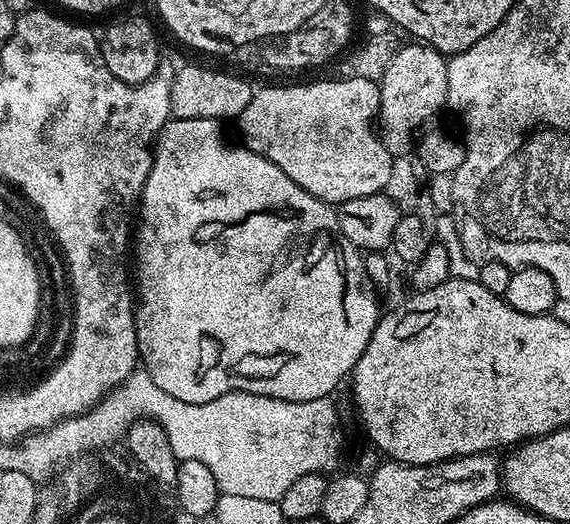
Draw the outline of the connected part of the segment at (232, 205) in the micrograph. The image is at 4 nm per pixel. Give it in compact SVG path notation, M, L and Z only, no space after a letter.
M170 119L160 128L160 136L154 142L150 175L140 193L138 220L134 225L134 289L138 294L134 308L139 360L150 379L158 383L166 395L174 395L174 399L182 399L182 403L201 405L227 393L253 393L287 401L309 401L335 394L340 380L351 374L362 351L366 351L366 343L370 343L376 322L382 316L382 308L376 302L378 290L366 275L361 250L351 245L346 235L342 235L336 209L329 202L298 187L298 183L274 167L270 159L250 151L242 143L231 145L224 138L220 125L219 120Z

